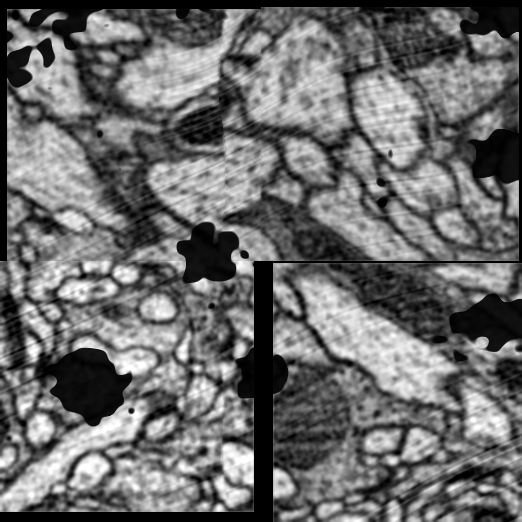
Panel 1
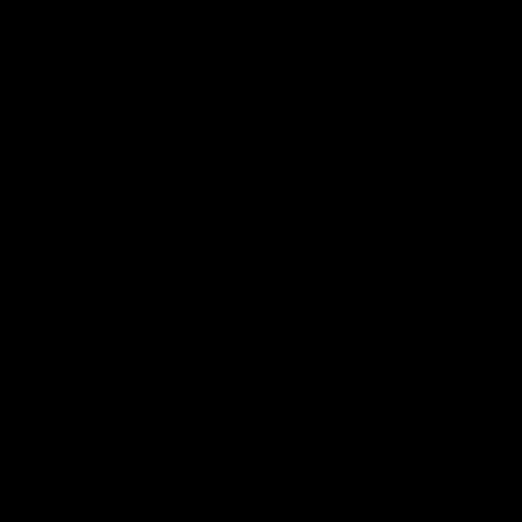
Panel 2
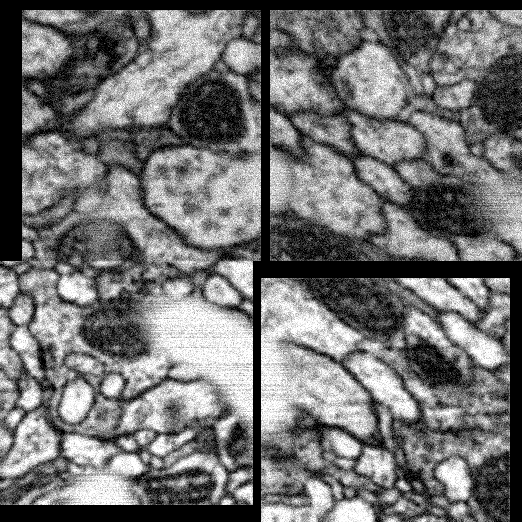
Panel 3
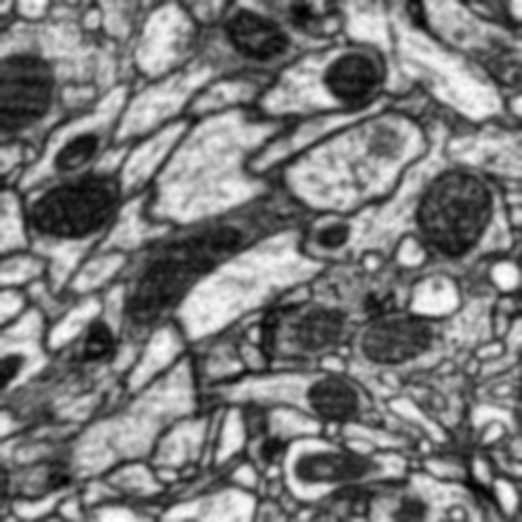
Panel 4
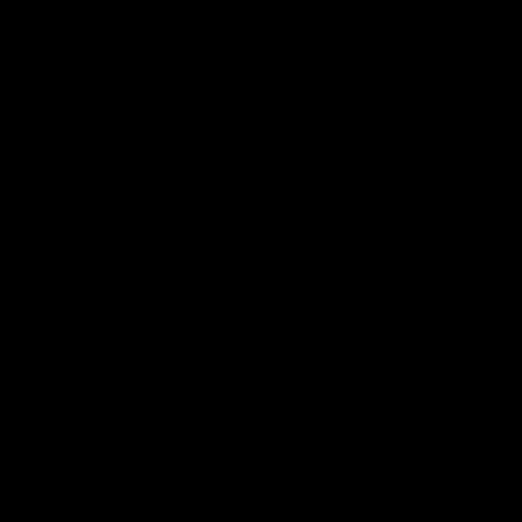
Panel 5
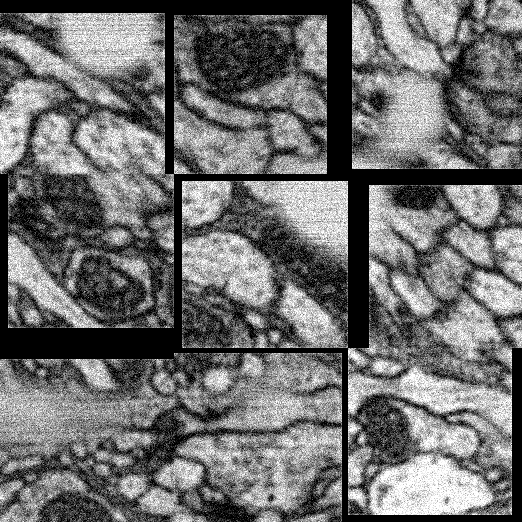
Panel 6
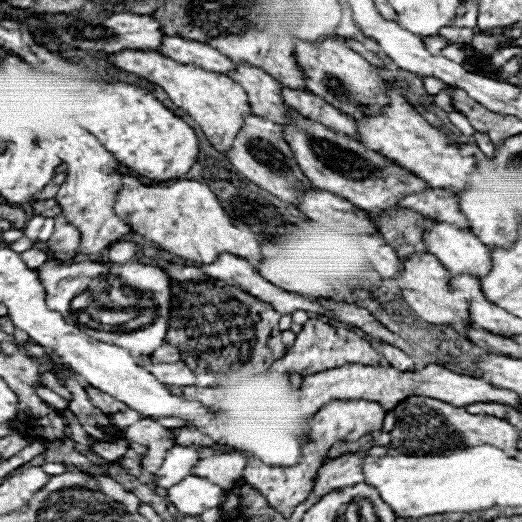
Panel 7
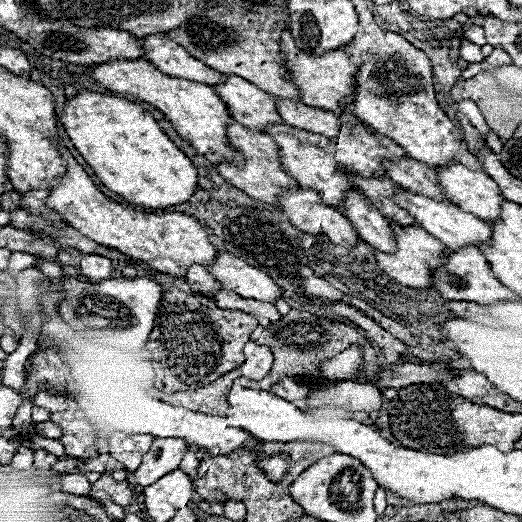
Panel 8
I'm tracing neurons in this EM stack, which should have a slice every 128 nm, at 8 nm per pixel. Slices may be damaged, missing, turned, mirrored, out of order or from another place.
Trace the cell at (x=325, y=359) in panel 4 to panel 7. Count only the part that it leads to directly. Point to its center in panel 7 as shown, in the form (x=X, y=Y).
(x=176, y=374)

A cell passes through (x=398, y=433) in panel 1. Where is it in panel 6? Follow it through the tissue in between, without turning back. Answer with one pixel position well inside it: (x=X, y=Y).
(x=259, y=472)

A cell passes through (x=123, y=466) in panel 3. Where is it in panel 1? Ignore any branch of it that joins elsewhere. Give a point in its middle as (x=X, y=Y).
(x=94, y=468)

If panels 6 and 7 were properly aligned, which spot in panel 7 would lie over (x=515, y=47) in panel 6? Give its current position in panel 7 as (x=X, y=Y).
(x=506, y=40)

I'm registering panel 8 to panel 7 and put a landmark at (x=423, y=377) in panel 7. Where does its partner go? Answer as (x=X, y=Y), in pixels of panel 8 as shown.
(x=419, y=364)

